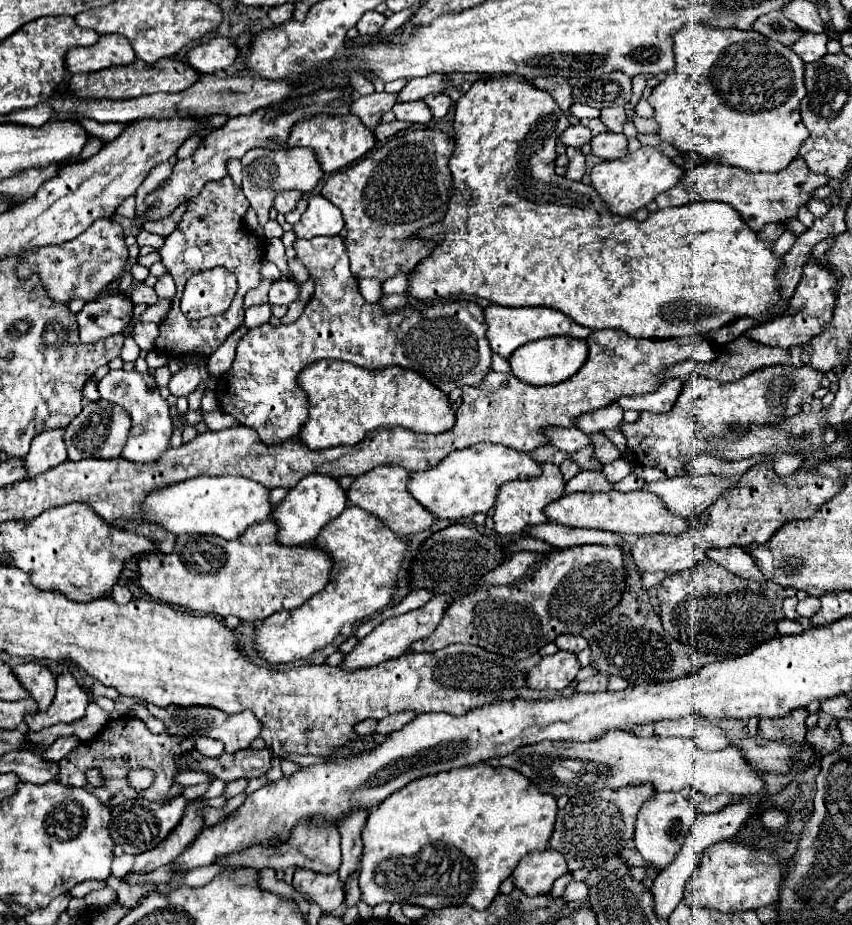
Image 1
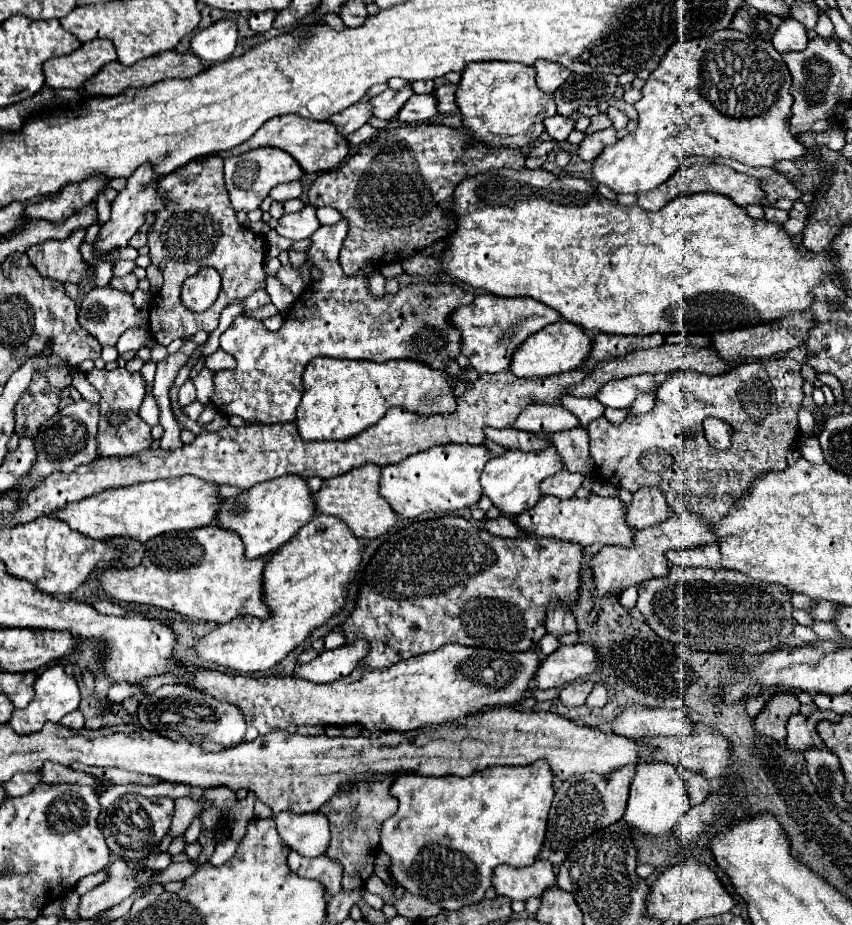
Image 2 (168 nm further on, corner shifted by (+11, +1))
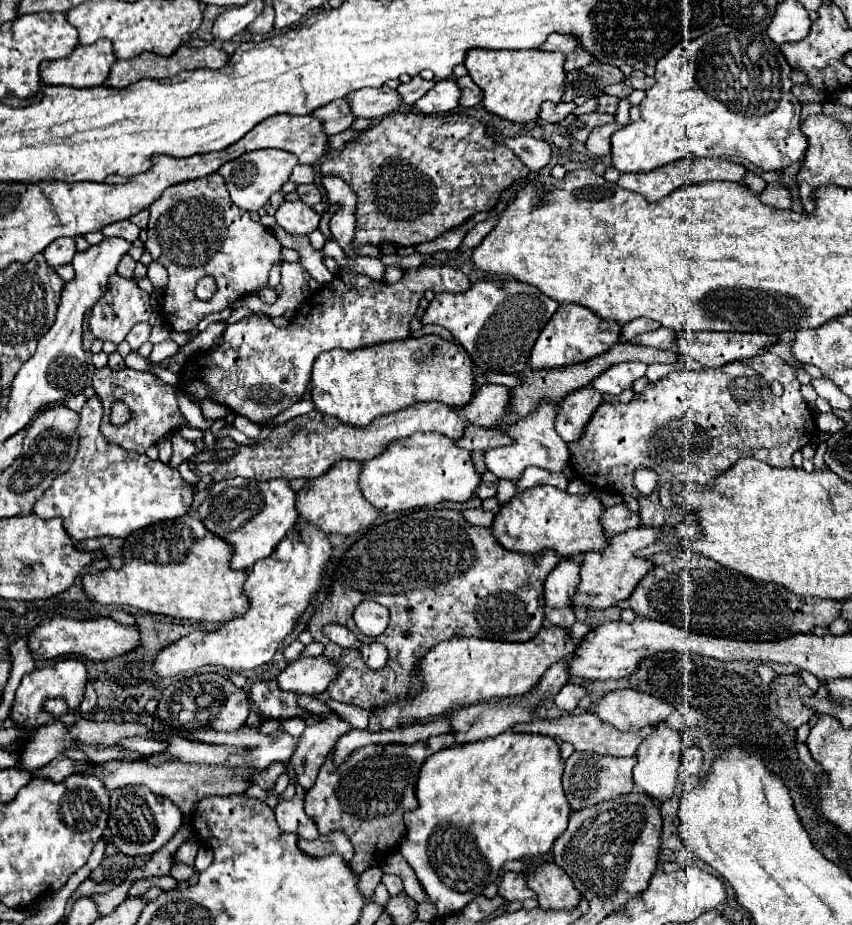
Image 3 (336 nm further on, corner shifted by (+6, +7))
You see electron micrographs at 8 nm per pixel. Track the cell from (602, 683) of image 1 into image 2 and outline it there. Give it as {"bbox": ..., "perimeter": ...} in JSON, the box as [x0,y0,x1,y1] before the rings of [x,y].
{"bbox":[559,682,593,708],"perimeter":[[[571,682],[567,684],[561,694],[559,694],[559,700],[563,706],[567,708],[575,708],[575,706],[583,706],[589,692],[591,692],[593,684],[591,682]]]}

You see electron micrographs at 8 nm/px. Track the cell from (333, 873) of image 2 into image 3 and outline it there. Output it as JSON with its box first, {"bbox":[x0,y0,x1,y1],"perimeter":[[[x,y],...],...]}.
{"bbox":[298,834,352,862],"perimeter":[[[326,834],[326,836],[318,836],[316,840],[298,838],[298,848],[312,858],[324,858],[328,854],[338,854],[346,862],[352,860],[352,846],[344,834]]]}

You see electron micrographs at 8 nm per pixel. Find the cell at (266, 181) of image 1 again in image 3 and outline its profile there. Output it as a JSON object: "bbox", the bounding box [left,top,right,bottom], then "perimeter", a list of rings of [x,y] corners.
{"bbox":[218,150,298,212],"perimeter":[[[254,150],[254,152],[242,154],[240,158],[226,162],[218,172],[226,180],[232,202],[236,206],[240,206],[242,210],[254,212],[260,206],[264,206],[268,202],[268,198],[282,188],[284,182],[288,182],[292,168],[296,164],[298,164],[298,158],[286,150]]]}

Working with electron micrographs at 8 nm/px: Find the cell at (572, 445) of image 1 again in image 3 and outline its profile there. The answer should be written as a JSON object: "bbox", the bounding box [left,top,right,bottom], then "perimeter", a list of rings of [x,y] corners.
{"bbox":[456,424,514,452],"perimeter":[[[470,424],[464,432],[464,438],[460,438],[456,442],[458,442],[458,446],[462,446],[466,450],[478,452],[478,450],[490,450],[496,446],[506,446],[506,444],[512,444],[514,440],[500,428],[482,428],[482,426]]]}

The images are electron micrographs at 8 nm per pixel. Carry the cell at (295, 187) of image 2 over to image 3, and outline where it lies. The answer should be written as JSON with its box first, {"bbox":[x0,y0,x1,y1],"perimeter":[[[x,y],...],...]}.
{"bbox":[290,164,314,186],"perimeter":[[[298,164],[298,166],[292,170],[290,182],[294,182],[296,186],[298,186],[298,184],[312,184],[312,182],[314,182],[314,170],[312,170],[312,166]]]}

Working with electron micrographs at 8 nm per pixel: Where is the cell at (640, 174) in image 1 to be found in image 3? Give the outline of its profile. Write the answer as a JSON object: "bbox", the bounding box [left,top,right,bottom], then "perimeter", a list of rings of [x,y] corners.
{"bbox":[612,26,808,174],"perimeter":[[[716,26],[714,30],[702,34],[700,38],[680,42],[664,58],[660,58],[658,64],[656,64],[654,80],[656,80],[656,84],[650,90],[646,90],[646,98],[640,104],[640,112],[642,112],[640,118],[636,122],[632,122],[632,124],[626,124],[622,130],[618,130],[612,136],[612,168],[616,168],[620,174],[652,172],[652,170],[656,170],[660,166],[666,166],[666,164],[676,162],[676,160],[686,158],[686,156],[702,158],[702,156],[732,156],[732,154],[736,154],[736,156],[742,156],[742,158],[750,160],[754,166],[762,168],[764,172],[782,170],[782,168],[786,168],[786,166],[790,166],[790,164],[804,158],[808,142],[806,142],[806,136],[800,130],[800,108],[802,106],[794,98],[794,94],[790,90],[792,88],[792,68],[786,62],[780,48],[766,34],[746,34],[746,30],[738,30],[734,26]]]}

